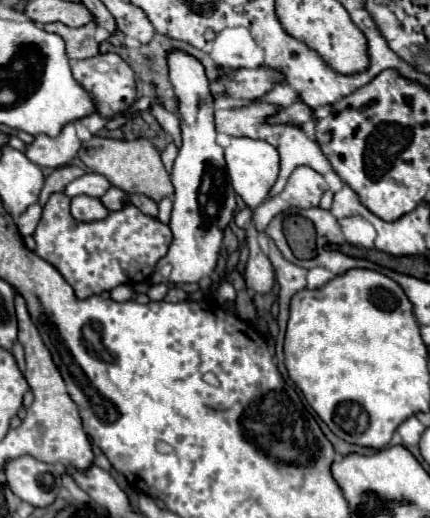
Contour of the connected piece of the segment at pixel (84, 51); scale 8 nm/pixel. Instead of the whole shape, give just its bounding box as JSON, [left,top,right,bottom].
[44,23,98,59]

